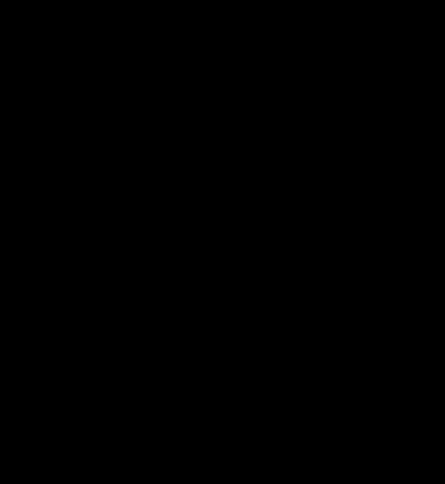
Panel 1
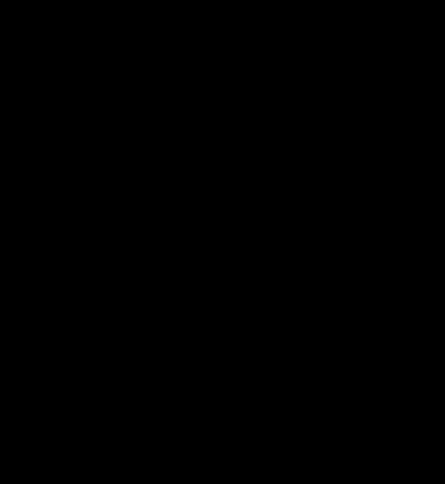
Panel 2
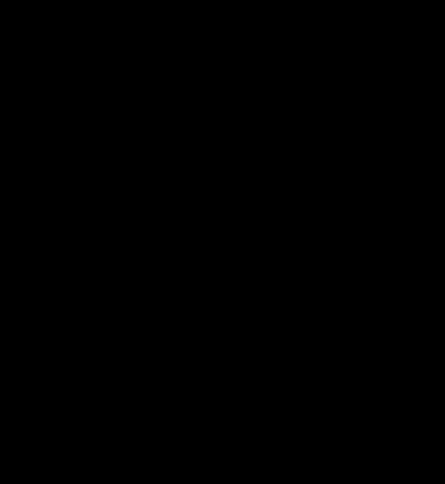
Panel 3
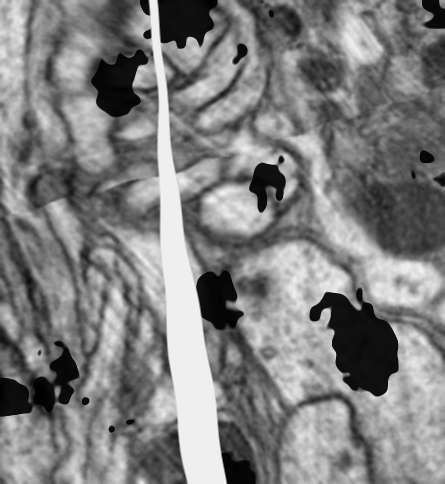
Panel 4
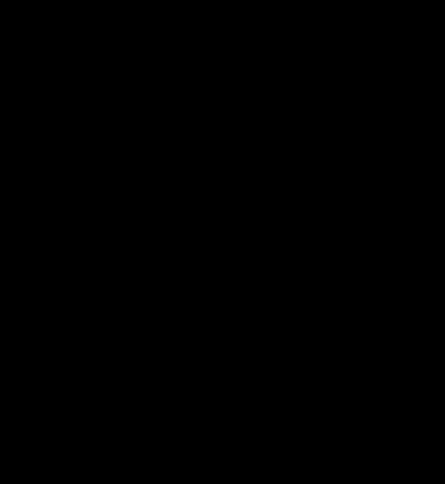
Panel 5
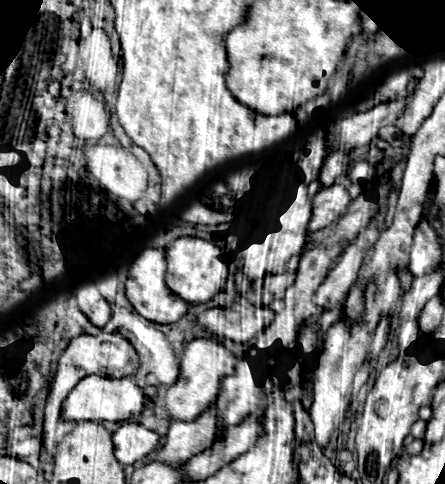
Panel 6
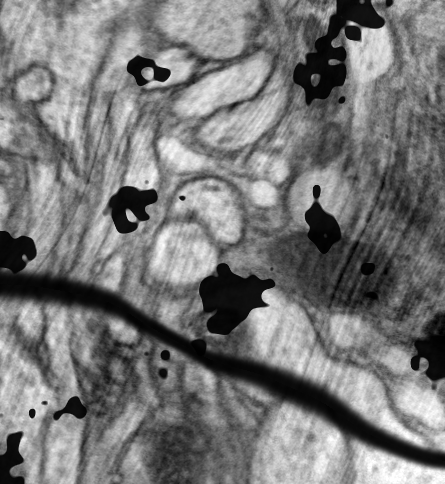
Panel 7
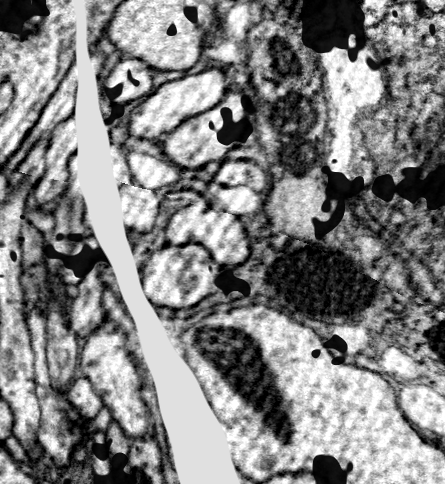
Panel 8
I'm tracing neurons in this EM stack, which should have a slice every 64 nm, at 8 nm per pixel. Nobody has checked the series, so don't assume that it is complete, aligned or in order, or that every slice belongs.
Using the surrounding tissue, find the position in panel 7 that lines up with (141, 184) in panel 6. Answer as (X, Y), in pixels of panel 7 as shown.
(331, 332)

